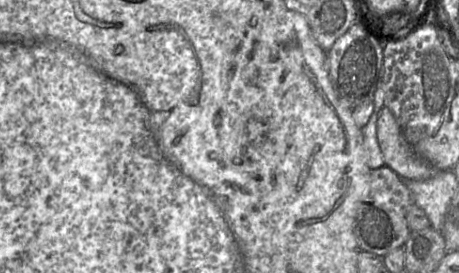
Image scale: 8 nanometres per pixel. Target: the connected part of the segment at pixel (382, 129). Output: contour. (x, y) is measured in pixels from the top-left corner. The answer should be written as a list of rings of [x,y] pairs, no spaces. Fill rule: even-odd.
[[[387,107],[382,108],[377,120],[377,138],[385,165],[402,179],[423,181],[443,171],[438,170],[415,153]]]

